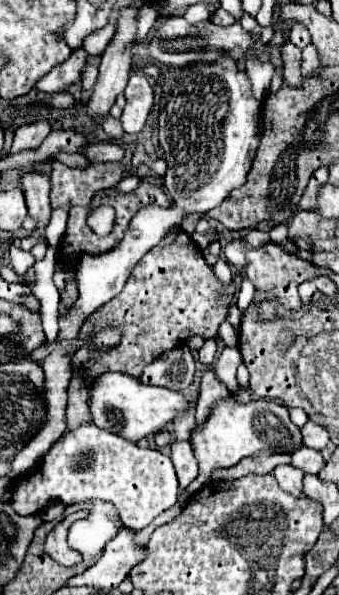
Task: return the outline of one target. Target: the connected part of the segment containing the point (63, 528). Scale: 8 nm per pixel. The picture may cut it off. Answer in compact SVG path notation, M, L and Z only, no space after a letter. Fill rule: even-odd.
M81 510L67 516L67 518L61 520L61 522L53 528L53 532L47 536L47 540L45 540L45 552L47 552L55 562L59 562L59 564L63 564L63 566L75 566L77 562L81 562L81 554L79 554L77 550L69 548L67 535L69 526L71 526L75 520L86 518L87 515L87 511Z

